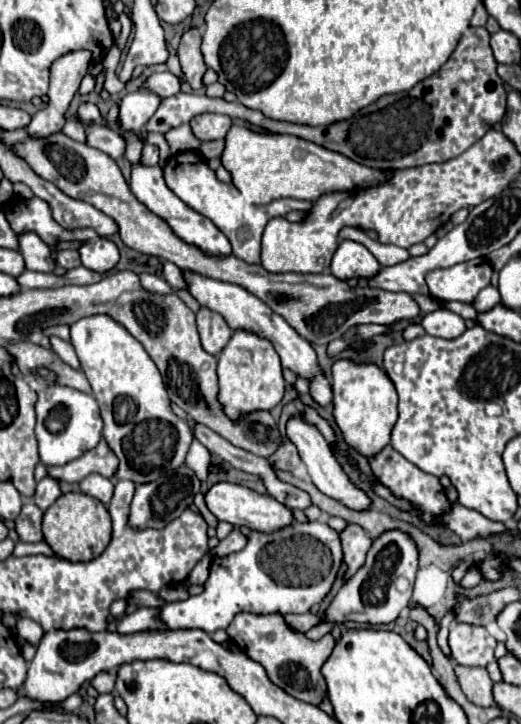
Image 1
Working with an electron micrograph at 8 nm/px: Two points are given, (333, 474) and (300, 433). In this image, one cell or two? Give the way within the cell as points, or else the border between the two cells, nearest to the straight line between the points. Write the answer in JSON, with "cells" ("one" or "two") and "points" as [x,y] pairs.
{"cells":"one","points":[[313,442]]}

